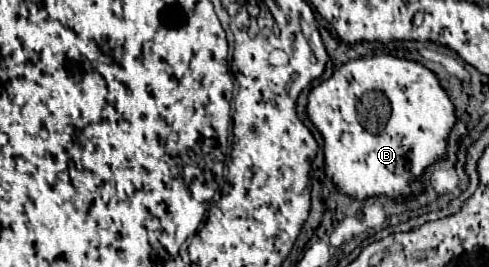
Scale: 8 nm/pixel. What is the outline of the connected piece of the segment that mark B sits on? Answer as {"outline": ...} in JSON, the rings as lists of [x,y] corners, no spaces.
{"outline":[[[379,54],[379,56],[371,56],[371,58],[357,58],[357,60],[349,60],[347,64],[343,64],[341,68],[337,68],[333,72],[333,76],[329,80],[323,80],[321,84],[317,84],[315,88],[311,88],[309,92],[309,120],[315,124],[315,128],[321,132],[323,136],[323,152],[325,152],[325,176],[335,184],[335,188],[343,194],[347,194],[349,198],[355,200],[367,200],[373,196],[387,196],[391,200],[407,200],[411,196],[417,196],[421,192],[425,192],[425,184],[421,180],[421,176],[427,172],[427,168],[437,160],[443,160],[443,156],[447,156],[447,142],[449,142],[449,134],[455,128],[457,116],[455,116],[455,104],[449,98],[449,94],[441,88],[439,78],[425,68],[423,64],[415,62],[415,60],[405,60],[405,58],[397,58],[391,54]]]}

